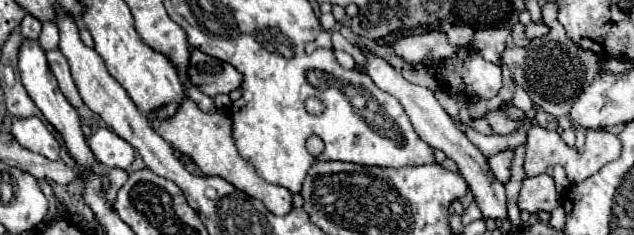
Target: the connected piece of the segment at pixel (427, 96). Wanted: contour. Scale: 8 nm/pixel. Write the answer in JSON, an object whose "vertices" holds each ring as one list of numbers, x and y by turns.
{"vertices":[[359,47,363,53,369,55,369,63,367,63,367,73,373,79,373,83,387,91,389,95,393,95,405,109,411,125,415,127,417,135,429,143,435,149,441,149,449,159,453,159,461,171,461,175,465,177,465,181,469,183,469,189,473,193,473,199,483,215,483,219,507,219,507,195,505,195,505,185,499,183,499,179,495,179,495,175,491,175,491,167,487,163,487,157,455,127,455,123,451,121,451,117,439,107,437,99,433,97,433,93,425,87,413,85,409,81,405,81,385,59,375,57,373,53,369,53,367,49]]}

